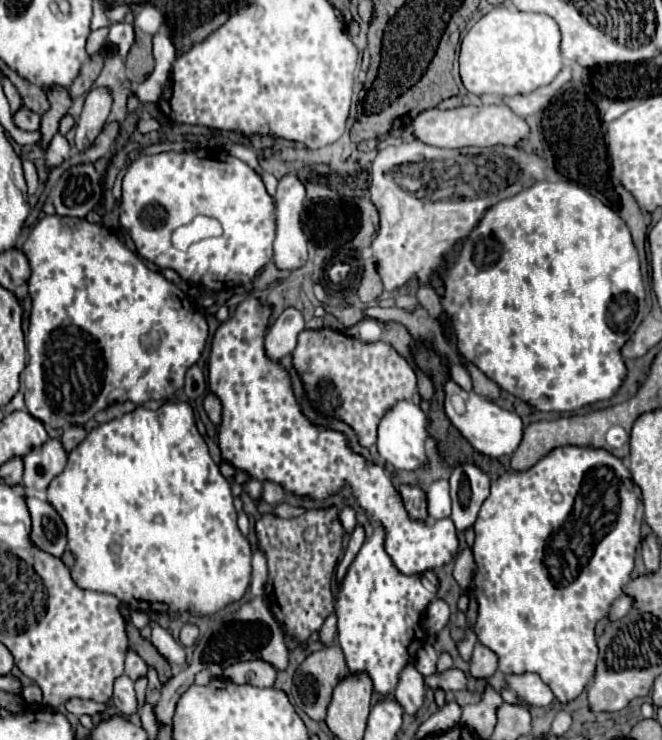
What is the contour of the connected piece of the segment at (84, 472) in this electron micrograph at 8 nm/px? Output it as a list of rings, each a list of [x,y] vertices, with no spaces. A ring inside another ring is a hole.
[[[174,402],[174,404],[164,404],[156,410],[138,406],[136,410],[114,418],[106,424],[100,424],[98,428],[90,430],[84,442],[80,442],[70,454],[68,454],[68,464],[66,468],[50,482],[48,486],[48,502],[58,510],[62,516],[66,528],[68,528],[68,548],[76,558],[76,564],[72,566],[72,578],[80,588],[96,590],[96,592],[106,592],[114,594],[118,600],[126,602],[128,608],[132,610],[142,610],[142,612],[190,612],[194,616],[212,616],[226,608],[232,602],[238,602],[246,588],[250,586],[250,574],[252,574],[252,548],[248,538],[238,530],[236,526],[236,510],[232,504],[232,490],[230,482],[220,474],[218,466],[208,454],[206,442],[202,440],[196,420],[194,420],[194,410],[186,402]]]

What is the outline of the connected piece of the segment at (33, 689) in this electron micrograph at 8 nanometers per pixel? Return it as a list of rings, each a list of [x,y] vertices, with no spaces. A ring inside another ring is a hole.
[[[36,684],[22,686],[20,696],[22,696],[22,698],[28,702],[28,704],[40,704],[40,702],[42,702],[42,690],[40,690]]]

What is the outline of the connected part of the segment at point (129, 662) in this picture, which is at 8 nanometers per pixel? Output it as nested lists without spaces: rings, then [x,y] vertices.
[[[128,650],[128,654],[126,654],[124,662],[124,674],[126,674],[128,678],[132,678],[132,681],[135,682],[138,678],[146,676],[146,672],[148,672],[146,662],[144,662],[136,652]]]

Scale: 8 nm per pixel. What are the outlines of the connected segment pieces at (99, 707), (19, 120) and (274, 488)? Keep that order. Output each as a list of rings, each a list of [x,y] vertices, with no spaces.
[[[72,698],[68,702],[64,702],[64,708],[70,712],[70,714],[76,714],[76,716],[82,716],[82,714],[96,714],[96,712],[102,712],[104,710],[104,704],[98,704],[98,702],[90,702],[90,700],[80,700],[80,698]]]
[[[24,106],[12,116],[12,120],[14,120],[14,124],[16,124],[18,128],[28,130],[28,132],[34,132],[34,130],[40,128],[40,116],[38,116],[36,112],[24,108]]]
[[[264,480],[262,482],[262,500],[266,500],[268,504],[278,504],[284,498],[284,488],[276,482]]]

